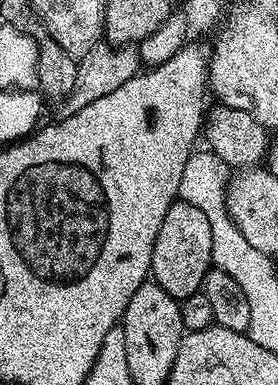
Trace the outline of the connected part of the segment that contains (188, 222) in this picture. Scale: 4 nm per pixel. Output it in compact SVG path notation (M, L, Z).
M177 199L172 206L168 206L168 214L164 214L164 222L160 222L160 234L156 234L156 242L152 246L152 262L150 276L153 283L161 286L169 296L176 301L188 298L192 294L202 291L204 278L212 267L212 229L208 217L188 202Z

